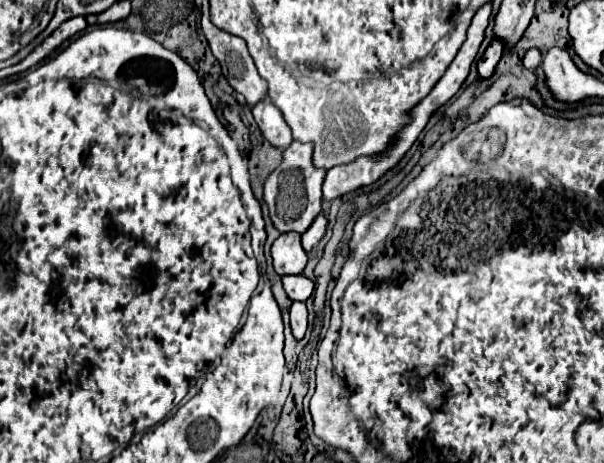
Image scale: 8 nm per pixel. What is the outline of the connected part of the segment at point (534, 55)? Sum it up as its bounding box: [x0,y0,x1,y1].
[523,48,541,70]

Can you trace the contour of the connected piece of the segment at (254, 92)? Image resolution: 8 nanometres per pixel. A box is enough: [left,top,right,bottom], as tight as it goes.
[201,2,267,106]

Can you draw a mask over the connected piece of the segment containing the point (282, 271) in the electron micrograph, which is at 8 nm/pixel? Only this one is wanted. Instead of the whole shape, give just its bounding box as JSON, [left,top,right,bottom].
[271,232,307,276]

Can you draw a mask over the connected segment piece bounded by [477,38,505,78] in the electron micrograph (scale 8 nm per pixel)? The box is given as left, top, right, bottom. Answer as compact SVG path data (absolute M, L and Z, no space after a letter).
M495 38L495 40L489 44L489 48L485 50L483 58L481 58L479 64L477 64L479 78L489 78L489 76L493 74L497 62L499 62L501 56L503 56L503 50L505 50L505 42L503 42L501 38Z

